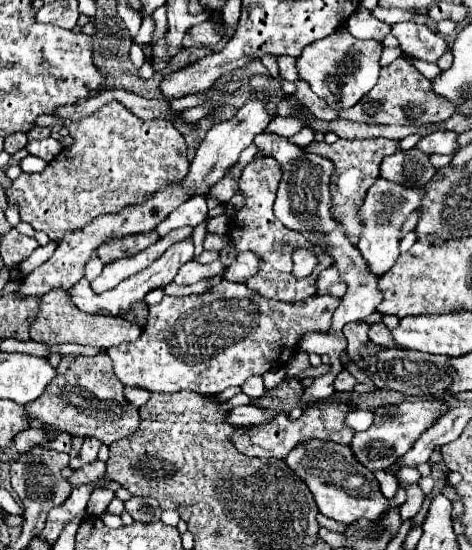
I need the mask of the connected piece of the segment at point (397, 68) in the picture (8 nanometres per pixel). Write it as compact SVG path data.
M398 57L388 67L382 67L380 79L354 109L340 109L338 117L356 121L356 123L378 123L378 125L430 125L442 123L454 115L454 105L446 101L446 97L438 97L432 89L432 81L428 81L410 61L408 57Z

